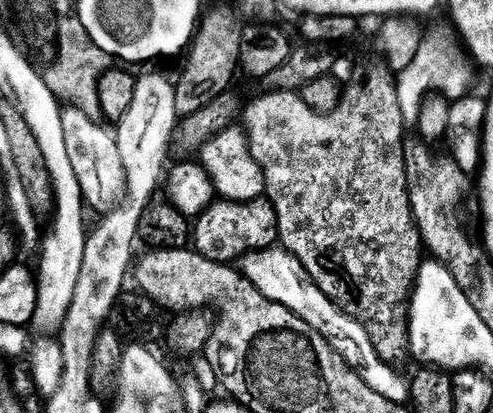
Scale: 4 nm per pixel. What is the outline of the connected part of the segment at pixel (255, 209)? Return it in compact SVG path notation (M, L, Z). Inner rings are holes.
M266 199L239 202L216 200L193 225L194 248L211 261L235 263L246 253L255 255L262 250L270 250L278 239L277 211Z

